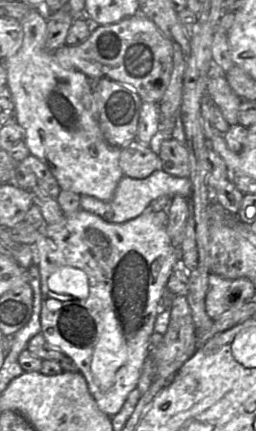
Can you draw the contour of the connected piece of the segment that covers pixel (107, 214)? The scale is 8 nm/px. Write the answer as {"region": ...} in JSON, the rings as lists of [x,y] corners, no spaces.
{"region":[[[160,169],[145,179],[134,179],[124,175],[110,201],[102,201],[90,195],[82,195],[80,205],[83,210],[96,214],[109,223],[125,223],[148,211],[151,202],[161,196],[169,196],[172,199],[175,196],[181,196],[189,200],[192,191],[193,183],[190,178],[175,177]]]}

